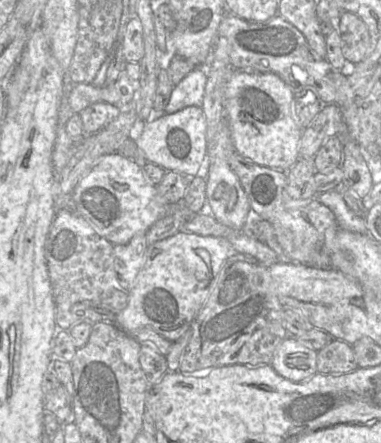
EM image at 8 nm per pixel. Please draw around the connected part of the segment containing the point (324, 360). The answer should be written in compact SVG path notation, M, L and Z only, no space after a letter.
M332 339L317 351L317 372L321 374L345 374L358 368L352 345Z

